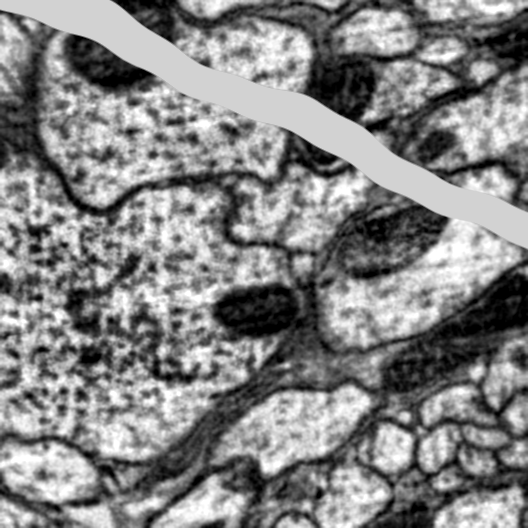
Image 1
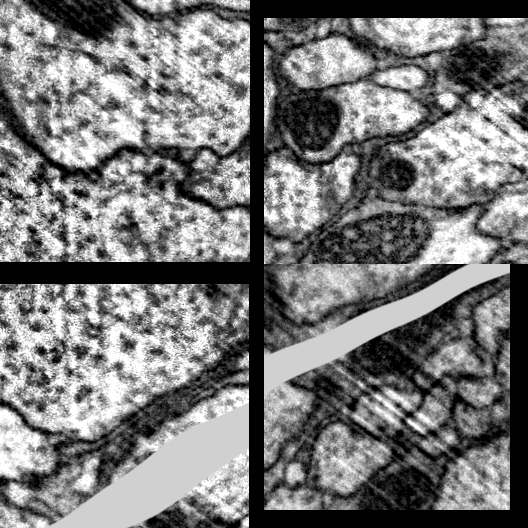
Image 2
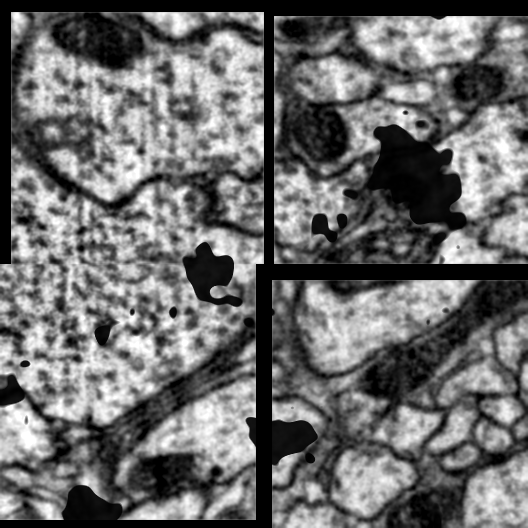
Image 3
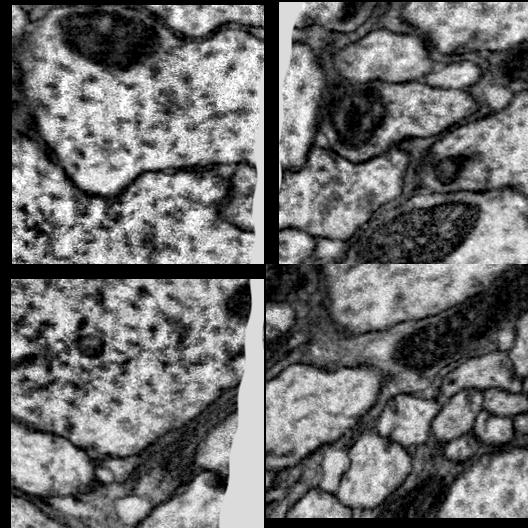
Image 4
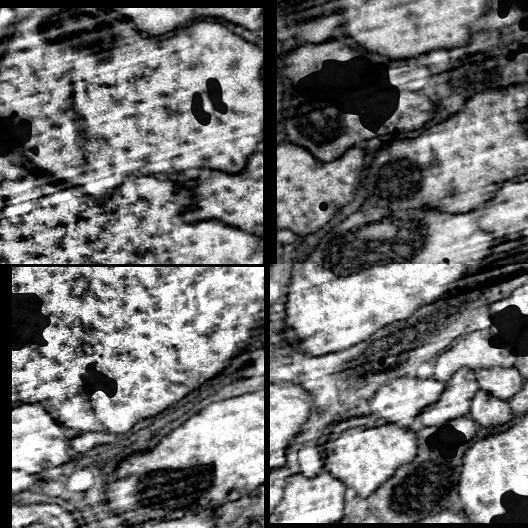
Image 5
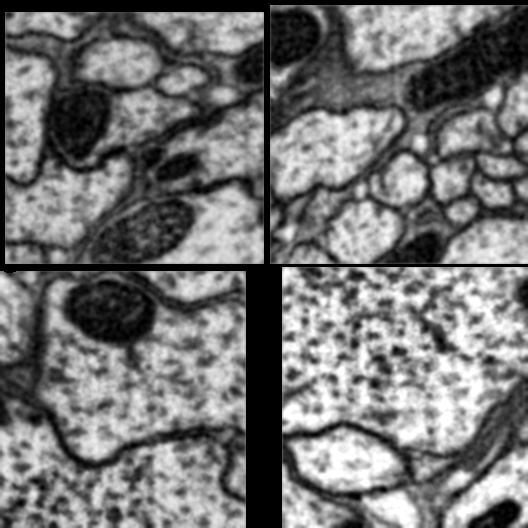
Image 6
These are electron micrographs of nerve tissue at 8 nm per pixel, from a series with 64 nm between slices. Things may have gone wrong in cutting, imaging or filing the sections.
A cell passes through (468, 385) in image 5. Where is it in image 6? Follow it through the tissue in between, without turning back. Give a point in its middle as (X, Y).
(450, 181)

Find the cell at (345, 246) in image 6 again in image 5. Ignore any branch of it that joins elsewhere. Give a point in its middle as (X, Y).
(362, 453)

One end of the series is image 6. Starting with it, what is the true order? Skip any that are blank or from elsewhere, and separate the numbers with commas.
6, 1, 4, 2, 3, 5

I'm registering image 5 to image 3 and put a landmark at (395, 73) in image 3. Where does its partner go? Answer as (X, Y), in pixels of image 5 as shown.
(399, 57)

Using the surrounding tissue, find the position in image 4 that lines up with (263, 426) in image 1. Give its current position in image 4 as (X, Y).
(287, 403)

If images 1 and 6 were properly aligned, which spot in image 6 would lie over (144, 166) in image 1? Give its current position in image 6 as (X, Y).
(134, 420)

